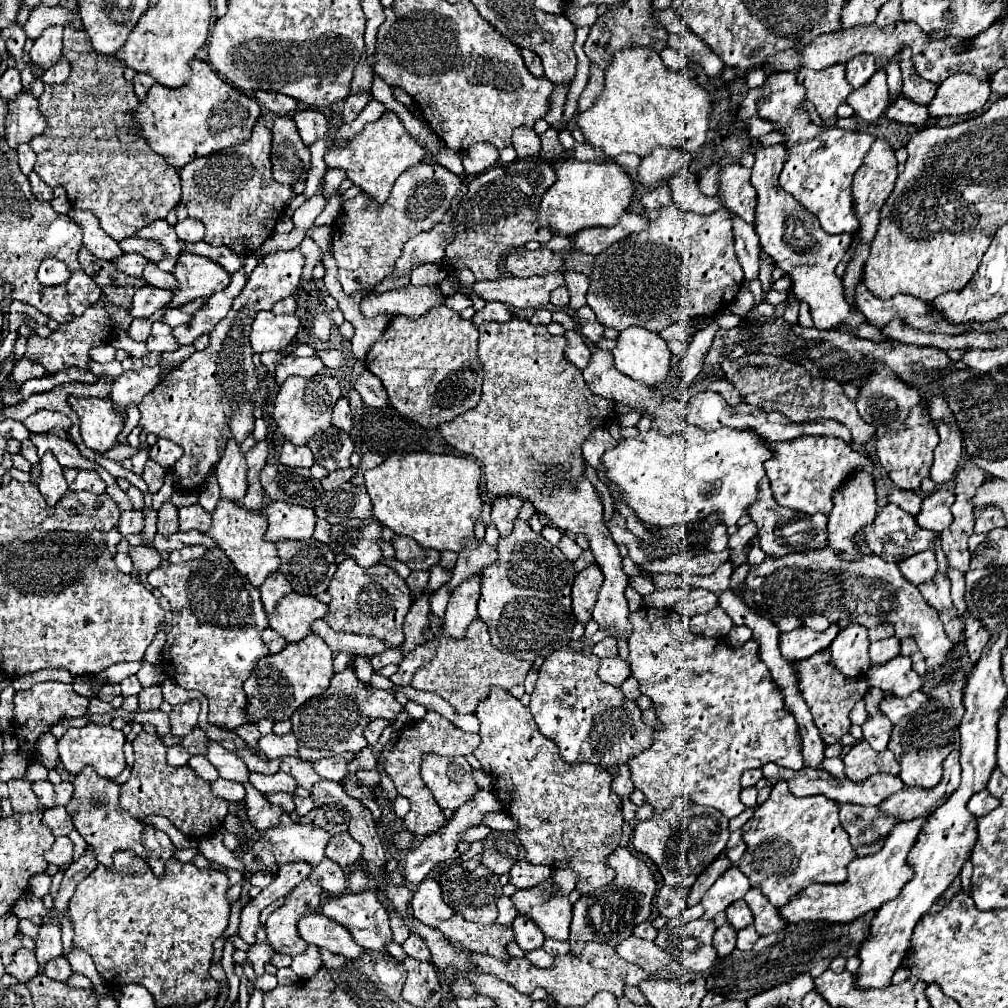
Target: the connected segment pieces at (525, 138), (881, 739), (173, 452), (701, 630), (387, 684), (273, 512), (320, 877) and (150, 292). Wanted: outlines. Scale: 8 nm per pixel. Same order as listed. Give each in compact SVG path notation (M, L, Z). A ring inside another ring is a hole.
M517 127L513 131L513 147L517 151L517 157L521 157L521 159L537 155L539 147L541 147L539 135L531 127Z
M867 703L867 711L869 717L867 721L861 725L863 729L863 739L875 749L875 751L883 751L887 749L889 743L889 735L891 735L891 721L877 709L877 703Z
M159 439L149 451L149 459L155 461L157 465L165 467L165 469L173 467L175 461L181 459L181 455L183 455L183 449L179 445L175 445L173 441L169 441L169 439Z
M715 607L709 613L695 615L691 619L691 631L699 635L725 637L731 627L733 627L733 621L721 607Z
M374 672L370 678L369 684L374 690L392 691L394 686L393 682L385 676L378 675Z
M275 501L265 509L269 527L265 531L265 541L277 543L283 539L297 539L305 541L313 535L315 529L315 511L301 507L301 505L289 505L285 501Z
M327 857L319 865L313 867L313 873L309 875L309 879L321 881L321 887L327 889L329 895L343 895L347 891L347 887L345 887L347 879L345 879L341 867Z
M145 285L141 289L137 289L135 297L133 297L133 307L131 307L131 317L149 317L153 315L157 309L163 309L169 301L171 301L173 293L169 289L159 289L159 287L151 287Z

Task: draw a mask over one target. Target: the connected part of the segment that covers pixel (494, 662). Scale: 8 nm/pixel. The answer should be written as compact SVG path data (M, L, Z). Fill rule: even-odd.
M473 619L463 639L451 639L447 635L439 637L435 657L415 671L411 687L417 691L437 693L447 703L451 703L457 713L475 713L477 703L489 693L491 687L511 689L513 685L523 683L531 665L533 663L527 659L519 659L517 655L497 649L491 643L487 625L481 619Z

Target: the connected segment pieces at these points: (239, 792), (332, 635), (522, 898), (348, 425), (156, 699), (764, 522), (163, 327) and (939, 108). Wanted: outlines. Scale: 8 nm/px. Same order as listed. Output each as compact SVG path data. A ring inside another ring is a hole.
M217 779L215 783L211 783L211 791L213 791L215 797L225 799L229 803L235 803L235 801L245 799L245 787L243 785L237 785L233 781L225 781L225 779Z
M317 619L311 625L311 631L319 635L335 653L347 651L351 655L375 655L387 649L385 643L377 641L375 637L365 637L365 635L355 635L355 633L337 633L323 619Z
M545 879L531 889L521 889L513 895L515 907L521 915L531 917L545 937L553 937L559 941L569 939L569 925L571 925L571 903L567 895L553 895L561 893L555 881Z
M341 397L335 403L335 407L333 407L333 425L337 425L339 429L345 429L347 433L353 429L353 419L351 419L351 409L349 409L347 397Z
M157 685L145 687L145 689L139 693L139 707L137 707L137 713L149 711L149 709L159 709L161 703L163 703L161 687L157 687Z
M767 477L759 481L759 495L755 503L749 505L747 515L759 527L761 549L771 557L783 557L785 553L791 553L791 551L809 551L809 549L819 549L825 545L825 515L823 513L803 515L799 511L781 507L771 493Z
M153 323L151 335L145 341L145 345L149 351L157 351L157 353L177 349L177 341L173 341L173 333L171 333L171 327L167 323Z
M955 73L947 77L929 103L931 117L957 117L967 113L979 113L991 95L991 87L987 79Z

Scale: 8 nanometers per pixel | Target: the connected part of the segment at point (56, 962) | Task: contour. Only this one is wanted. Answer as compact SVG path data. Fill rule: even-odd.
M57 957L57 959L53 959L53 961L47 963L45 975L49 979L55 979L55 981L63 981L65 983L73 975L73 971L71 971L71 965L67 963L65 957Z

